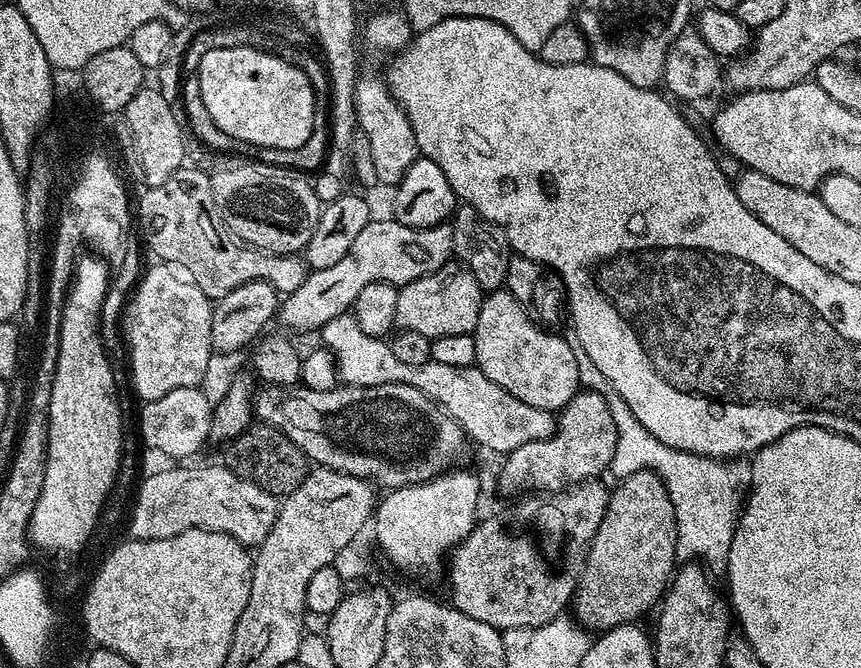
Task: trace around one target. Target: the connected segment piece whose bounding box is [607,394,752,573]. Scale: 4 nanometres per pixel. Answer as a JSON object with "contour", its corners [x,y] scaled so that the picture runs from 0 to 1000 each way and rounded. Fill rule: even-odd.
{"contour":[[[711,590],[705,597],[715,639],[710,711],[724,716],[742,707],[764,710],[783,757],[786,840],[816,841],[828,858],[840,858],[859,763],[869,746],[869,732],[873,729],[872,693],[864,686],[812,683],[774,668],[764,662],[764,656],[760,656],[760,650],[755,650],[755,644],[750,644],[750,638],[741,632],[741,626],[736,626],[732,608],[721,593]]]}

